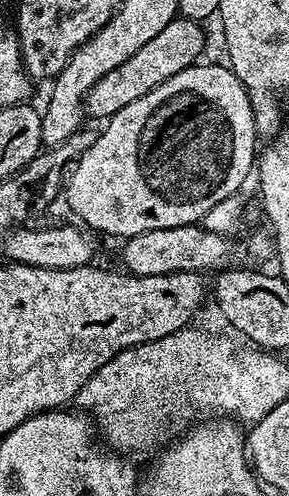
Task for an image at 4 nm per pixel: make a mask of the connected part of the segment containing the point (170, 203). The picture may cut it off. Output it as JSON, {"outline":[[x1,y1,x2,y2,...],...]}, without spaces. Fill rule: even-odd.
{"outline":[[195,63,189,65,184,71,172,75,172,79,160,83,160,87,148,91,148,95,136,99,136,103,128,103,128,107,116,111,116,115,105,122,106,130,103,128,99,132,96,143,92,143,92,147,88,147,88,151,82,153,82,158,74,162,64,181,64,201,66,197,71,211,79,217,77,220,85,228,98,235,107,233,110,237,125,239,140,235,144,231,156,231,164,227,197,225,207,217,208,211,212,210,212,207,215,207,216,203,228,199,233,193,237,193,243,188,241,185,245,183,246,176,249,173,251,176,252,170,256,165,256,149,254,153,256,134,254,131,254,116,252,115,250,100,246,94,245,87,242,86,240,79,234,74,233,69,227,67,225,64,222,64,223,66,202,64]]}

